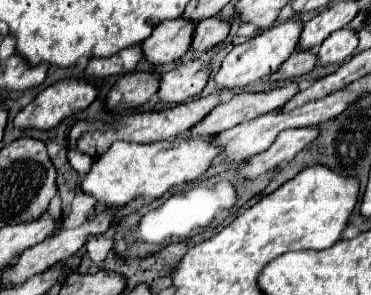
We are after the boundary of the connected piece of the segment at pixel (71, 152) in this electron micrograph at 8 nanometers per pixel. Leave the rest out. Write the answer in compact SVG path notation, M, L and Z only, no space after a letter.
M67 147L67 161L69 161L69 165L71 165L77 173L81 173L81 175L85 175L85 173L89 171L89 167L93 165L93 157L77 151L75 147Z

